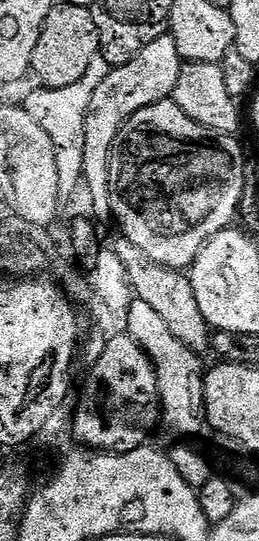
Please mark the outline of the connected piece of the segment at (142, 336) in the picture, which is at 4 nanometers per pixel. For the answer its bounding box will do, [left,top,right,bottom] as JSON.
[126,299,206,439]

